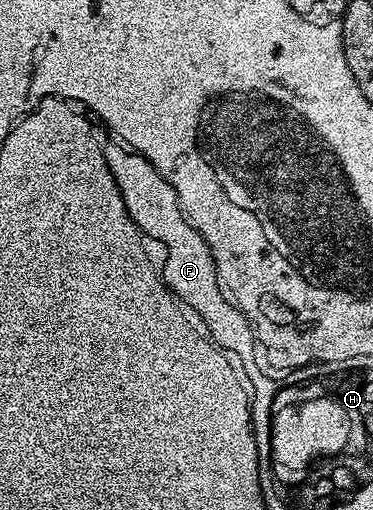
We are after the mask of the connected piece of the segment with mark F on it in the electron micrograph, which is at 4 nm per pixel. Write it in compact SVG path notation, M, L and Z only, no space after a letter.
M110 142L104 144L106 166L110 166L110 174L114 174L114 182L118 182L118 190L122 194L122 202L130 218L137 228L147 235L149 232L150 235L157 236L168 247L164 252L164 268L162 264L162 279L165 286L199 321L208 339L217 348L238 355L243 362L246 362L246 370L250 370L251 380L255 381L256 387L256 399L250 404L250 423L256 434L258 461L262 461L267 456L268 450L267 409L264 406L264 397L266 383L270 377L256 365L258 345L255 336L252 335L252 325L249 324L246 314L242 314L242 310L238 310L228 299L228 295L220 289L210 246L206 246L202 234L198 234L198 230L194 230L194 226L190 226L190 222L182 214L176 192L170 186L170 182L166 182L166 178L162 178L162 174L158 174L158 170L154 170L152 163L142 154L133 152L123 143L112 143L116 144Z

